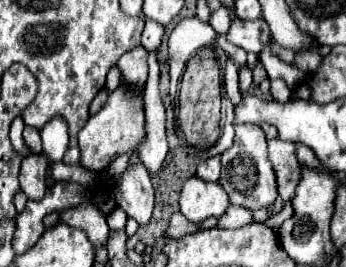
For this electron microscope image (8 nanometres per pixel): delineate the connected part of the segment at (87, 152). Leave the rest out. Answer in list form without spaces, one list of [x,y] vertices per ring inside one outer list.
[[[117,88],[109,94],[109,100],[103,108],[87,120],[87,124],[79,132],[79,150],[81,150],[81,166],[89,170],[105,170],[111,160],[133,150],[145,138],[145,114],[143,114],[143,96],[131,92],[129,88]]]

